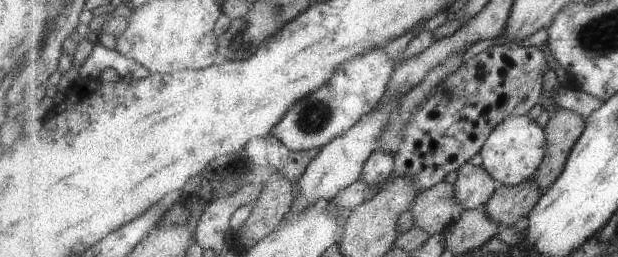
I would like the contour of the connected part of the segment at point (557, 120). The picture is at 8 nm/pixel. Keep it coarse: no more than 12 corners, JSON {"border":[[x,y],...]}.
{"border":[[564,108],[549,118],[548,153],[531,178],[547,191],[562,175],[587,117]]}

